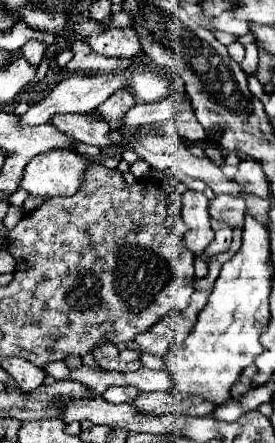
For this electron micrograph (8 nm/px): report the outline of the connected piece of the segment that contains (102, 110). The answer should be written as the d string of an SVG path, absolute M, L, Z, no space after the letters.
M119 89L117 93L113 93L105 103L101 103L97 107L97 113L105 117L105 121L109 123L111 129L119 129L119 121L121 117L135 105L135 97L125 91L125 89Z

